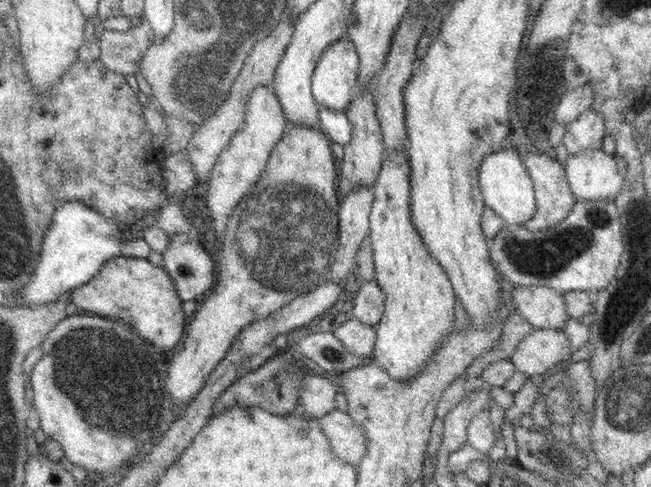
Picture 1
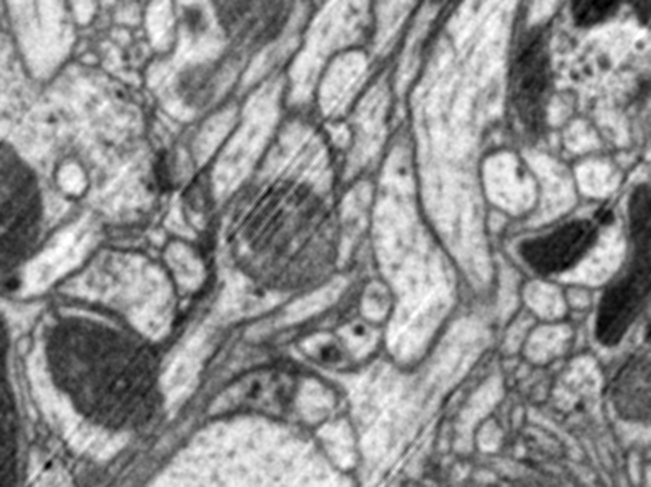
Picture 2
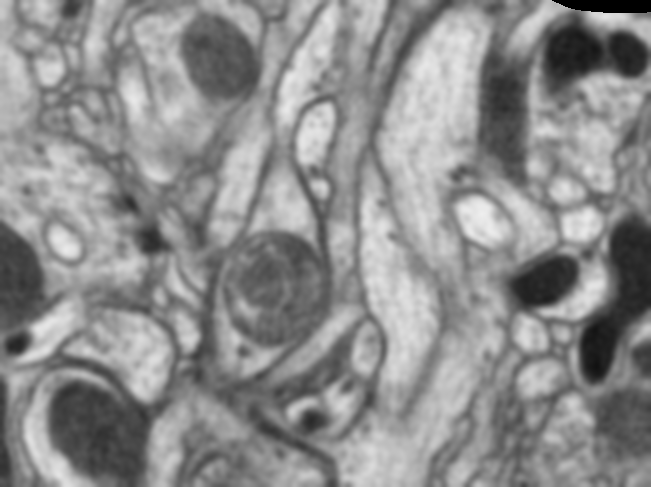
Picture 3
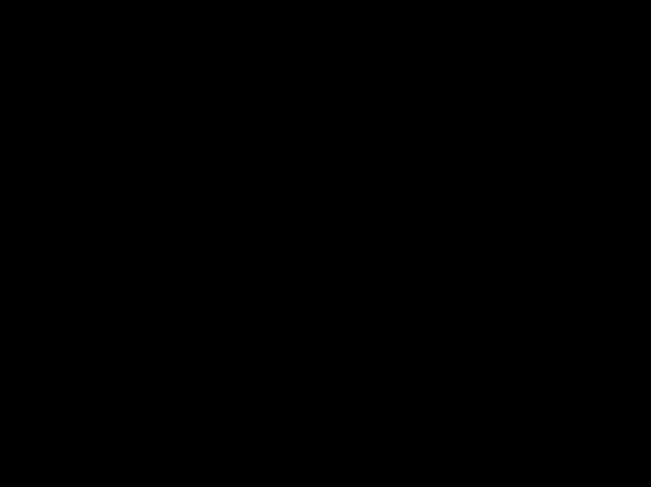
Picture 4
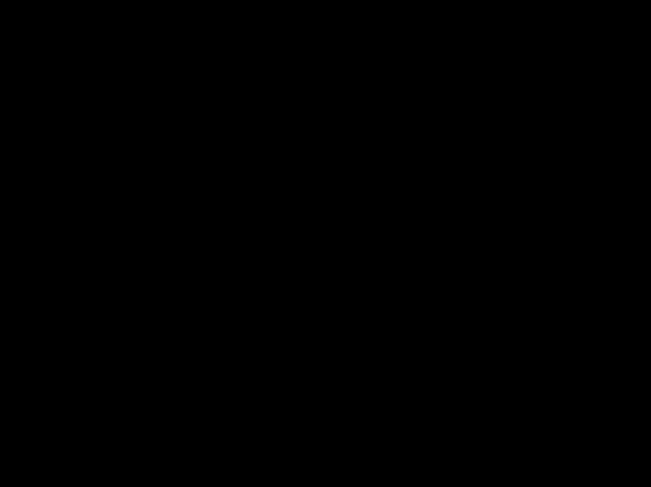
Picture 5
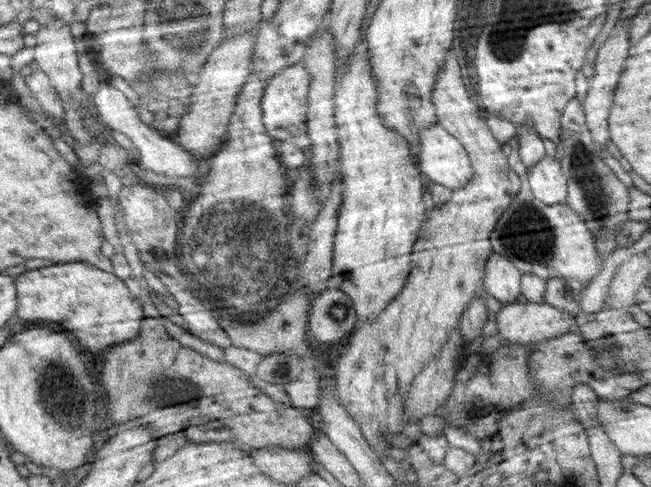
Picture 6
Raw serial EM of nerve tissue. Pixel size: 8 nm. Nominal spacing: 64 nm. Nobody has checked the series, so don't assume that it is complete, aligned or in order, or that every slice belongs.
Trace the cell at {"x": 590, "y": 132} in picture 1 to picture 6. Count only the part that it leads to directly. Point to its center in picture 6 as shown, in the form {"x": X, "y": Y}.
{"x": 531, "y": 148}

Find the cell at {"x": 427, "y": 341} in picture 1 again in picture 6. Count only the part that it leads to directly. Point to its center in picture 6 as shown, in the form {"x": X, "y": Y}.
{"x": 384, "y": 219}

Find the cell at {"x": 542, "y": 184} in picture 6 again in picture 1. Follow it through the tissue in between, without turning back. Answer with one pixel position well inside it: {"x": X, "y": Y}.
{"x": 594, "y": 175}

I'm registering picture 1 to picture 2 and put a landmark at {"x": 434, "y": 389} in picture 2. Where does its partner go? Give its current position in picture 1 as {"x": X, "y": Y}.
{"x": 426, "y": 387}

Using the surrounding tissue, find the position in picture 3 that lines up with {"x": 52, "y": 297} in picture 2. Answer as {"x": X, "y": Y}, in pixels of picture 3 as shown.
{"x": 57, "y": 358}

